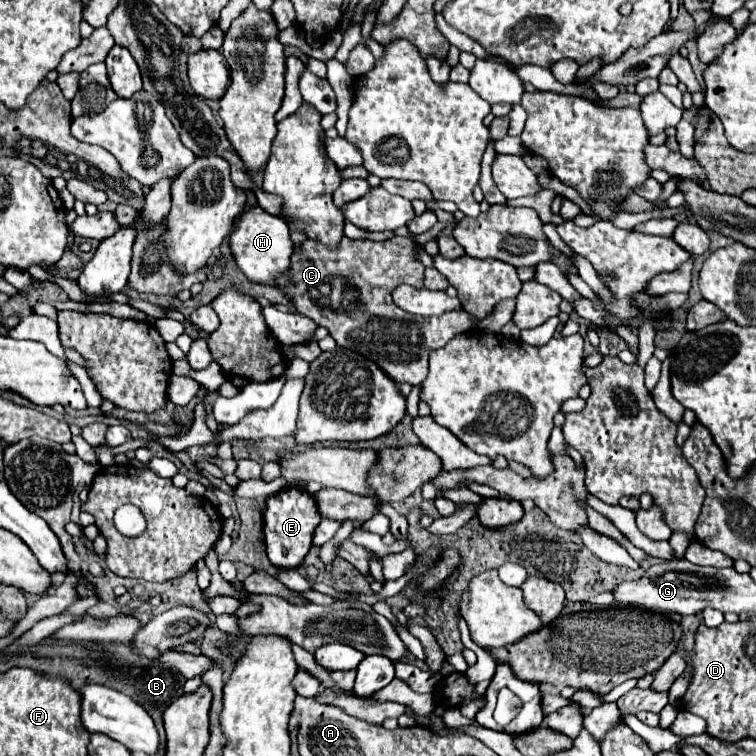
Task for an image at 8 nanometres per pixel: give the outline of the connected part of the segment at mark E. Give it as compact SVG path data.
M285 486L275 496L267 498L263 514L263 532L269 560L283 570L297 568L311 548L313 532L319 526L319 522L321 514L317 510L317 500L301 486Z

